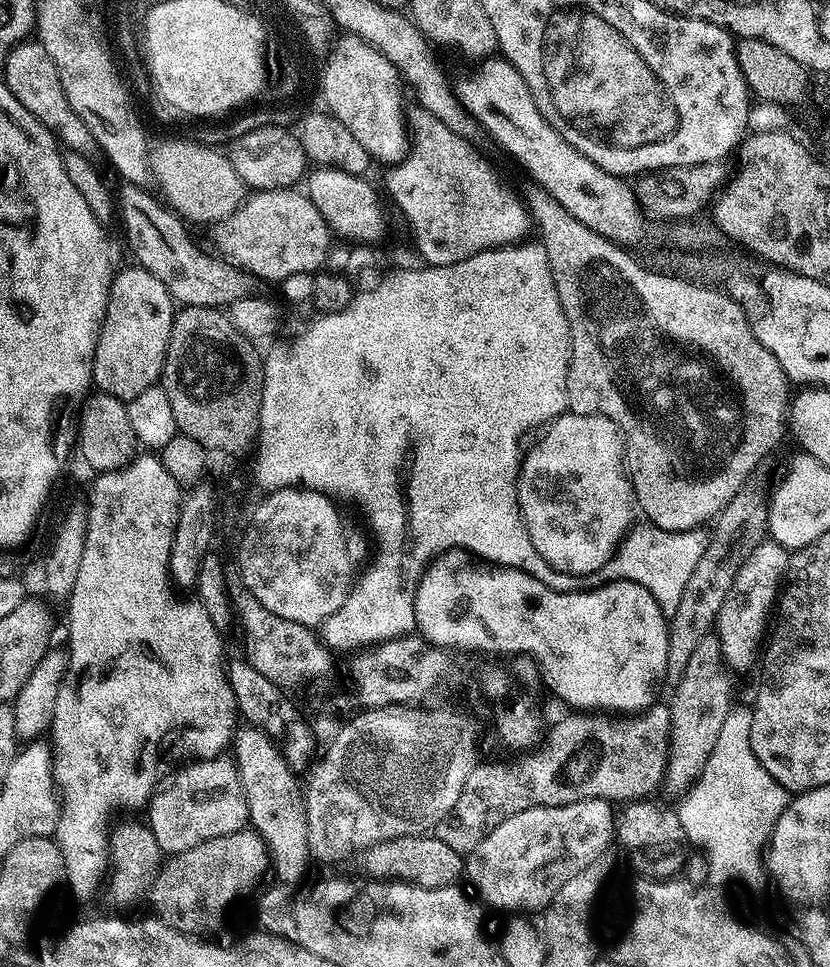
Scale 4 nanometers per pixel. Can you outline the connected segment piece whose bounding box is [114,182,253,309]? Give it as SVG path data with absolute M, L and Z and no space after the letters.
M127 182L121 185L115 189L114 199L128 248L136 255L135 263L154 274L177 305L223 309L253 291L253 281L247 275L215 264L196 246L188 233L189 225L167 203L159 204L147 187Z

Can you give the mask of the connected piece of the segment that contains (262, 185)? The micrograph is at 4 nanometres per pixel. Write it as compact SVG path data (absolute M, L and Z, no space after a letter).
M262 125L260 129L250 130L231 141L226 155L238 178L242 178L249 189L258 192L296 188L299 180L301 183L305 179L310 168L310 161L302 150L299 135L288 126Z

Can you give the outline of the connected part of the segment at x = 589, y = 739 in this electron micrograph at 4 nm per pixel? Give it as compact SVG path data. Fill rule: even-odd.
M661 702L653 703L652 707L647 709L643 715L631 719L634 721L632 721L629 725L624 724L621 727L610 726L598 718L588 718L586 716L589 715L586 714L568 714L572 716L566 717L565 720L558 721L557 724L553 726L549 734L547 731L546 736L549 736L550 738L548 747L542 749L538 758L534 759L530 764L526 764L522 768L518 768L514 771L510 771L506 768L493 770L490 765L484 763L481 763L479 766L473 768L472 772L466 778L466 786L462 786L462 794L456 803L456 811L454 813L454 821L456 820L456 824L449 823L447 827L443 829L442 839L446 842L446 846L450 846L450 850L454 850L455 852L459 852L461 854L470 853L478 846L478 842L482 842L482 838L486 838L486 834L490 834L490 830L494 830L494 826L498 826L502 822L506 822L506 818L514 818L514 814L522 814L522 810L545 808L546 806L566 806L567 804L573 804L579 800L606 800L609 802L617 802L616 800L620 800L619 802L631 802L641 798L651 797L653 793L655 793L652 791L654 791L660 783L662 785L665 783L666 773L670 763L672 709L667 703L660 703Z

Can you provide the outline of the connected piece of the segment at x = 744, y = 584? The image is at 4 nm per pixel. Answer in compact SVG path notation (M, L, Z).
M768 538L758 545L754 554L738 570L734 586L722 604L721 612L715 622L715 633L720 638L724 660L729 669L737 673L744 672L752 663L757 663L766 640L764 627L768 624L768 611L773 611L778 600L778 593L788 575L789 549L781 547L775 540Z

